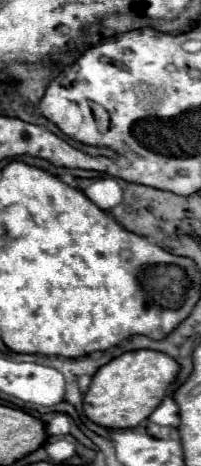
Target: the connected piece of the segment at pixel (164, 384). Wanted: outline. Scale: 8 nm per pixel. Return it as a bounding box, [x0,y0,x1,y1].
[83,350,179,428]

